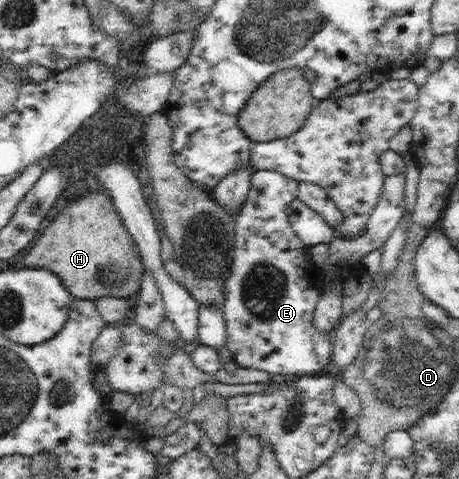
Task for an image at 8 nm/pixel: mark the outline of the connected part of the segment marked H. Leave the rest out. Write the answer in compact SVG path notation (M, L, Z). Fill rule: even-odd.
M91 194L75 200L71 206L65 206L59 216L53 220L51 226L41 234L33 250L25 256L25 266L29 268L45 268L53 270L61 280L63 286L76 298L96 299L99 297L125 297L135 299L141 288L141 277L143 277L144 264L140 256L134 238L129 234L127 227L123 224L119 212L113 208L113 200L109 194ZM109 258L113 260L111 274L107 274Z

